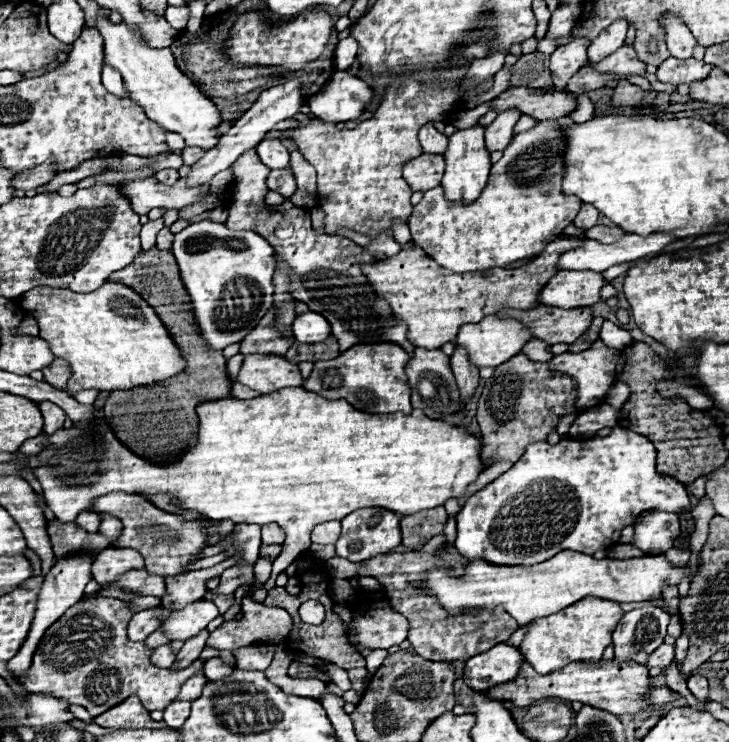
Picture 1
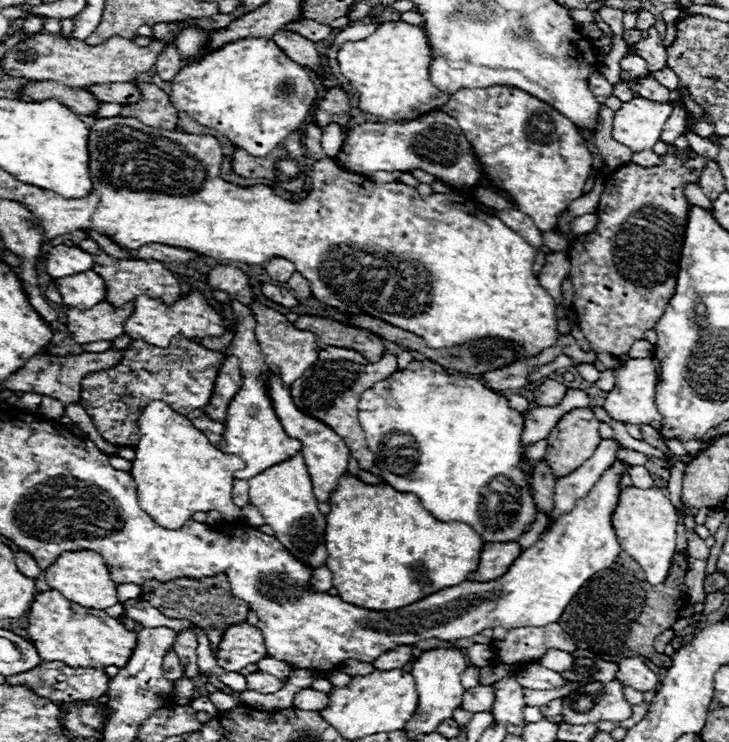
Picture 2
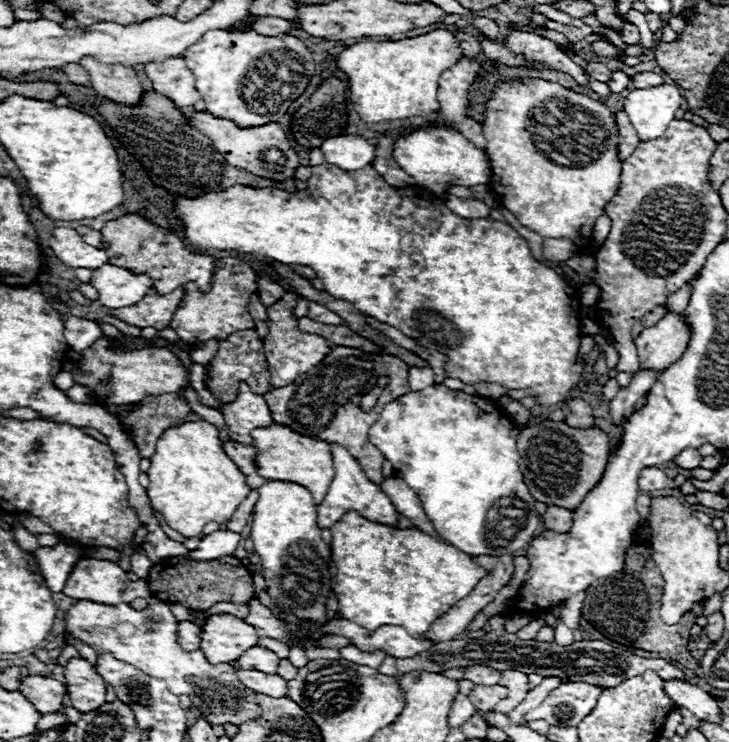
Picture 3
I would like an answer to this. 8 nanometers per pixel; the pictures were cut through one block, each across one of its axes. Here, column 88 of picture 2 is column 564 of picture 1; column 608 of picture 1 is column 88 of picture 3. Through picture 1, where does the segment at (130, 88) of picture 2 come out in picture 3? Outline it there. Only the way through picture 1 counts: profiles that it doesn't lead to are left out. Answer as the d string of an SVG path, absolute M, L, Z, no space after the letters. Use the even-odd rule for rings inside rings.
M70 64L70 66L64 66L62 70L68 74L70 83L80 84L80 86L90 86L90 76L86 74L86 70L82 70L82 66Z

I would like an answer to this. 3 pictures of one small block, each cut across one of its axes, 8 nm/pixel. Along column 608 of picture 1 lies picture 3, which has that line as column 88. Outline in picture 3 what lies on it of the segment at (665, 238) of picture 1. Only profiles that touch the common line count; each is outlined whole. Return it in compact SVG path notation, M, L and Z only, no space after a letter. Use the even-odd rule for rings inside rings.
M54 228L48 246L70 268L100 268L108 264L104 250L98 250L82 240L74 228Z

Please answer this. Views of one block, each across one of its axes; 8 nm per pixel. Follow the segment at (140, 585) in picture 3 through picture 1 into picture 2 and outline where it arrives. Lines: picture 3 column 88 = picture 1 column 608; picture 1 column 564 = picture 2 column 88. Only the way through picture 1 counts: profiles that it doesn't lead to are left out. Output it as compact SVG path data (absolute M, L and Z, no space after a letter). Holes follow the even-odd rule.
M82 550L82 552L64 552L50 568L44 570L46 582L50 588L58 590L64 598L70 602L76 602L80 606L90 606L98 610L106 610L114 604L118 604L116 596L116 584L110 578L110 572L102 560L100 554L92 550Z

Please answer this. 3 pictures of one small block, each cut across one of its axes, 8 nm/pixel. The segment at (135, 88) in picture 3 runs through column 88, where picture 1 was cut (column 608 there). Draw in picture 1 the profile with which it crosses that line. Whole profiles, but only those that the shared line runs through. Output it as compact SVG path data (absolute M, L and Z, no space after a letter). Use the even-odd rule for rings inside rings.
M622 46L620 50L616 50L616 54L604 58L604 62L596 62L590 66L602 74L614 74L618 80L624 80L628 76L644 76L646 72L646 64L638 60L632 46Z

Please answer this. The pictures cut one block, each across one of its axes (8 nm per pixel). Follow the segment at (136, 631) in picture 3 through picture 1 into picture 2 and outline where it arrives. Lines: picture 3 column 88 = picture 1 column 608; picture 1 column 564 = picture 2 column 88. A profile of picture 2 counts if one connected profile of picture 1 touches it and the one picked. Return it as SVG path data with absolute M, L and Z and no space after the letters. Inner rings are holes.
M56 590L40 592L34 598L34 606L30 606L28 622L30 622L28 632L34 640L40 658L46 662L62 660L68 666L122 668L130 660L138 636L134 630L126 630L122 622L108 616L104 610L94 610L94 608L84 608L80 604L74 604Z

